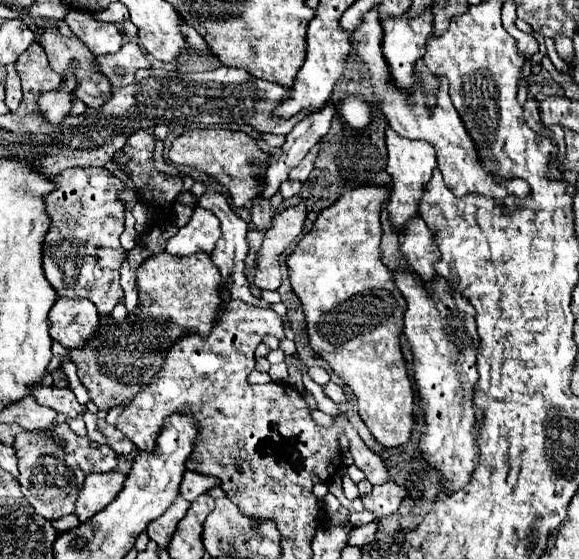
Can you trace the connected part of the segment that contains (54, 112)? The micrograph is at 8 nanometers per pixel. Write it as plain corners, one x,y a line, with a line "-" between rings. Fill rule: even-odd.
69,75
59,89
47,91
45,95
41,95
39,107
49,123
59,123
71,111
71,101
75,97
73,91
75,91
75,79
73,75

